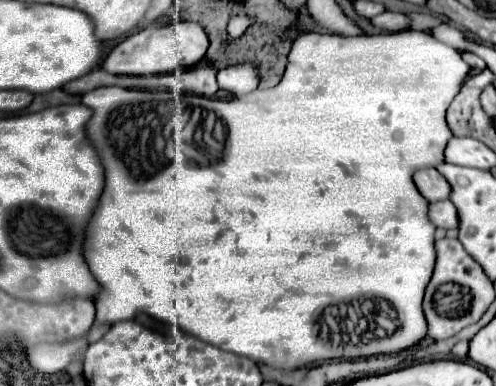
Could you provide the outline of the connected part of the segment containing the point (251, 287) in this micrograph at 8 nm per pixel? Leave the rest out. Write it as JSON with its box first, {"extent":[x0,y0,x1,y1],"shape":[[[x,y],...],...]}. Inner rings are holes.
{"extent":[82,31,468,367],"shape":[[[398,31],[358,37],[302,33],[292,43],[288,67],[284,71],[282,81],[276,87],[256,89],[244,97],[236,97],[230,101],[208,99],[198,95],[194,97],[192,93],[176,97],[168,91],[144,91],[122,87],[100,87],[82,95],[82,103],[94,111],[90,121],[86,123],[86,135],[94,143],[96,151],[100,151],[106,177],[104,191],[86,225],[82,253],[90,273],[100,285],[100,295],[96,299],[96,321],[112,325],[124,319],[134,319],[138,313],[146,313],[158,321],[174,323],[182,331],[206,343],[214,343],[224,351],[234,351],[238,355],[254,359],[256,363],[262,361],[272,367],[306,367],[310,363],[320,363],[322,359],[358,359],[362,355],[402,351],[418,343],[426,335],[422,297],[434,269],[436,253],[434,225],[426,221],[428,201],[422,199],[422,195],[418,195],[418,189],[414,187],[410,175],[416,169],[436,167],[444,161],[444,149],[448,139],[452,137],[452,131],[448,129],[448,123],[444,119],[446,109],[452,103],[454,95],[458,95],[458,91],[462,89],[468,71],[468,63],[460,57],[456,49],[436,41],[430,33],[424,31]],[[186,125],[194,125],[190,127],[190,139],[184,137],[184,133],[188,133]],[[392,311],[396,313],[396,327],[386,327],[386,331],[380,331],[380,317],[374,317],[374,313],[384,315],[382,319],[390,319]],[[356,317],[358,323],[354,321],[354,325],[348,327],[348,319]]]}

